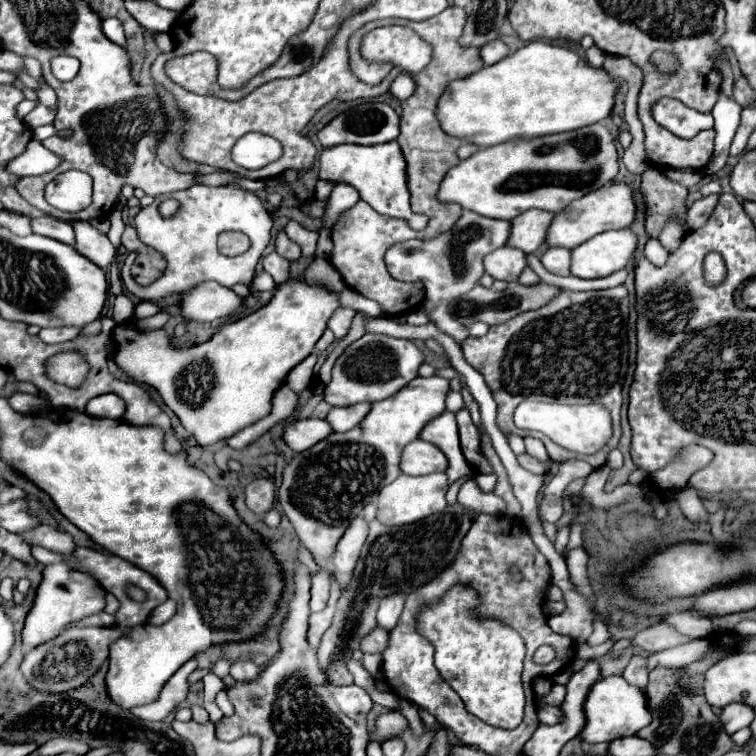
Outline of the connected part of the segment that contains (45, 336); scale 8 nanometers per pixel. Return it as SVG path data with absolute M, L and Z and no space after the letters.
M57 326L57 328L43 328L39 332L39 338L47 344L59 344L59 342L65 342L65 340L73 340L77 338L81 332L81 328L75 328L75 326Z

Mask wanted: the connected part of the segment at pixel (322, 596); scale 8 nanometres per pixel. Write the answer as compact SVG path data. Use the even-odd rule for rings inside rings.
M323 568L321 574L311 578L311 612L321 612L329 598L329 574Z

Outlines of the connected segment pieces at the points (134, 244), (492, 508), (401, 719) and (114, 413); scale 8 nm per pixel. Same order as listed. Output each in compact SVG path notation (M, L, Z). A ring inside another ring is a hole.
M125 226L125 232L123 232L123 236L121 236L121 242L123 242L123 246L129 250L129 252L133 252L133 250L139 250L139 238L137 238L137 232L135 232L135 228L133 226Z
M467 480L461 490L459 490L459 496L457 496L459 504L473 510L475 514L505 514L507 510L507 504L503 498L495 496L495 492L483 492L475 480Z
M385 712L379 716L379 724L375 730L377 738L385 738L385 736L393 736L399 734L407 728L407 720L401 712Z
M101 394L89 400L87 404L87 414L97 416L97 418L122 419L125 414L125 402L116 394Z

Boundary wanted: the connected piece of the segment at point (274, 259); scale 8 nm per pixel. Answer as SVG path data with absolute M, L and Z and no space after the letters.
M271 252L269 258L263 260L263 268L273 276L275 284L283 284L289 278L289 262L283 260L277 252Z

